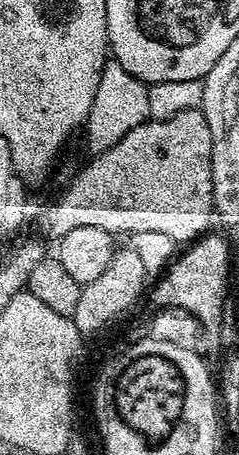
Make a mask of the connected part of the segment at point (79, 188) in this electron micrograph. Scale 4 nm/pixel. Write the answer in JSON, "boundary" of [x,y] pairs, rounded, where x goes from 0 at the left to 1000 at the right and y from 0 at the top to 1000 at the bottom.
{"boundary":[[[837,240],[749,246],[749,255],[715,255],[715,264],[665,264],[644,268],[611,264],[586,268],[498,316],[448,325],[427,338],[389,338],[377,356],[310,387],[289,411],[259,422],[255,431],[230,442],[188,451],[172,462],[172,508],[167,521],[192,530],[247,532],[264,519],[280,519],[310,501],[423,501],[477,519],[502,519],[506,512],[531,510],[527,516],[556,516],[582,510],[669,510],[690,519],[711,519],[732,536],[782,536],[858,514],[879,503],[883,479],[900,475],[891,459],[891,407],[883,404],[883,281],[866,277],[866,264],[841,251]]]}

